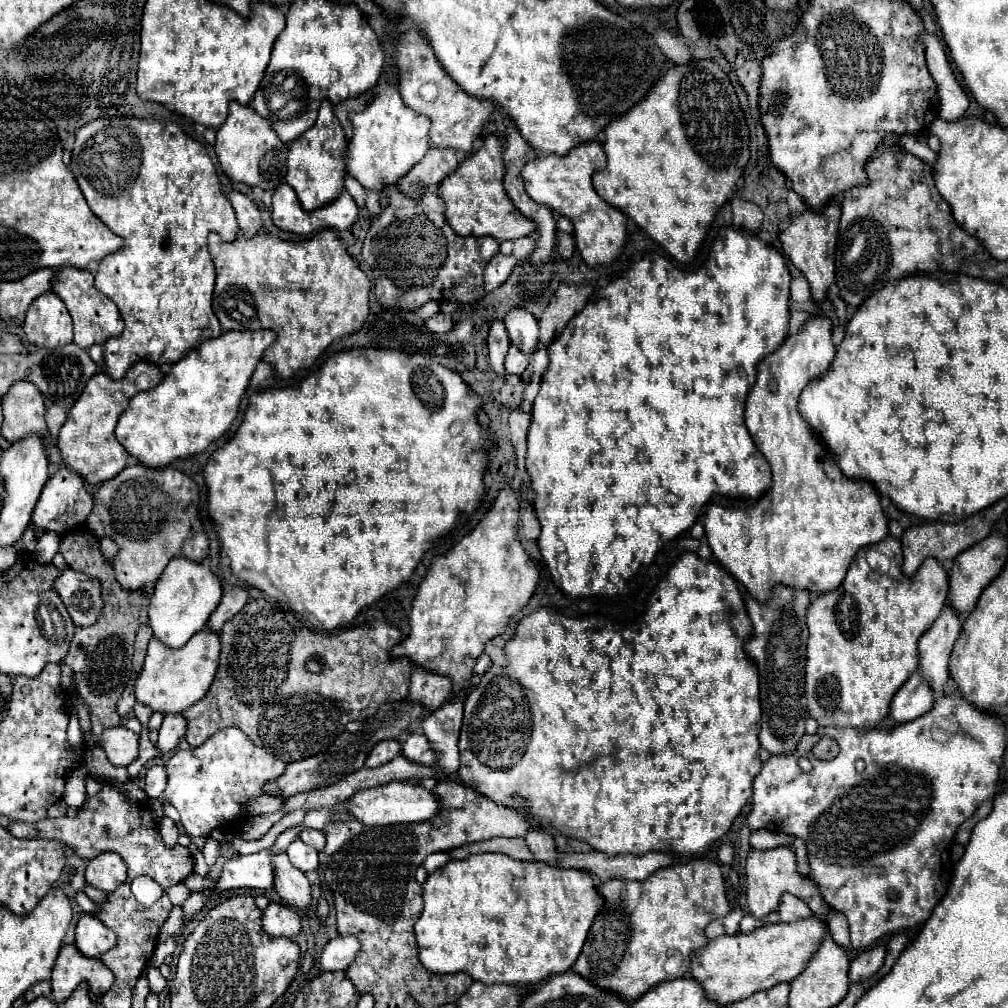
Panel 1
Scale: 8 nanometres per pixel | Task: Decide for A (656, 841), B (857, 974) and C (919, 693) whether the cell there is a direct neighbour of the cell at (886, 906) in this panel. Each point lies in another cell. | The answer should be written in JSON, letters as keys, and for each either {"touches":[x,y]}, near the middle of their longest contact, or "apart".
{"A":{"touches":[751,782]},"B":{"touches":[870,946]},"C":{"touches":[921,715]}}

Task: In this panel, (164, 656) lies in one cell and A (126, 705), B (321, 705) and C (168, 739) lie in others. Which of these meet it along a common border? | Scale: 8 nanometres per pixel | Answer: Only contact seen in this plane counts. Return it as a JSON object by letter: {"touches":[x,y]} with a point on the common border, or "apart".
{"A":{"touches":[133,690]},"B":{"touches":[214,674]},"C":{"touches":[174,713]}}

